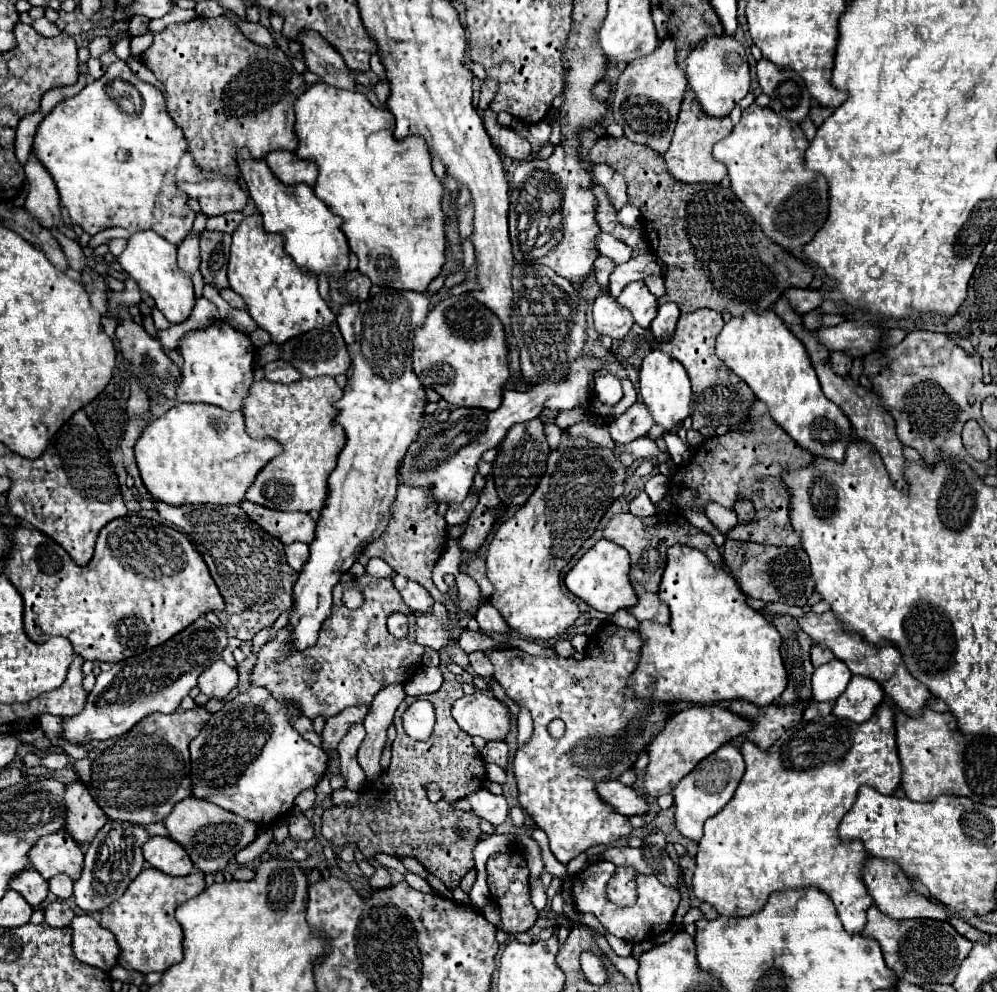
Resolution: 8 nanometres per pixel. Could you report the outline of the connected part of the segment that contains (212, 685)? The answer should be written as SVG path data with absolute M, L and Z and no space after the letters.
M222 660L214 662L198 676L198 688L208 698L224 698L238 684L238 672L226 666Z

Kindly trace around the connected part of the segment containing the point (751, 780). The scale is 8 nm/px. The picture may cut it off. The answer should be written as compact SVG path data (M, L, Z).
M884 700L874 710L872 718L862 724L828 714L810 722L800 722L784 732L768 750L760 750L748 740L742 742L740 750L746 762L742 782L724 810L706 820L704 836L698 842L692 880L696 898L712 904L722 916L746 916L760 912L768 896L776 890L816 886L834 900L846 932L860 934L866 926L868 906L874 904L860 878L860 866L864 866L870 854L860 840L840 840L838 826L844 814L852 808L862 784L870 784L882 794L894 794L900 788L902 766L898 768L894 702Z

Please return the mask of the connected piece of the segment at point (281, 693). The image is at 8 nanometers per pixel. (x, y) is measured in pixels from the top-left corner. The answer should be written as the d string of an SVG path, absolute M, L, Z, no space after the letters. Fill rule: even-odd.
M366 574L352 582L338 584L334 588L332 616L322 622L316 646L286 654L284 644L290 632L288 628L282 628L276 640L262 646L252 672L252 684L268 688L282 702L292 702L312 720L316 716L336 716L350 706L370 704L378 690L396 682L404 684L422 668L426 648L415 640L415 624L414 612L404 606L400 592L390 578L374 578ZM348 586L356 586L364 594L364 604L358 610L348 610L342 604L342 592ZM392 612L402 612L408 618L409 633L402 640L394 638L386 628L386 620Z

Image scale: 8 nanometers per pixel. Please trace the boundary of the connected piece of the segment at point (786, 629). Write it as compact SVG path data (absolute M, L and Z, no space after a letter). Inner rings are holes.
M776 616L772 618L772 624L778 628L782 636L782 660L788 670L788 688L780 696L778 704L786 706L798 700L806 700L812 696L810 684L814 674L814 666L810 662L812 640L796 626L796 620L790 616Z

